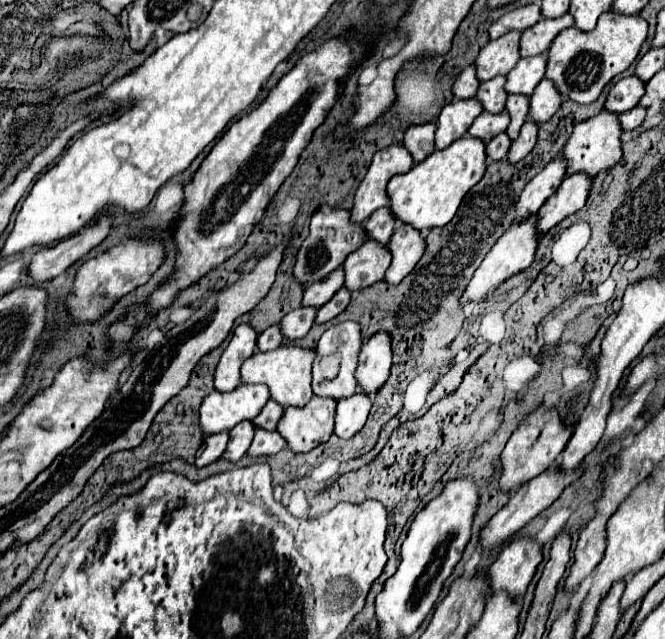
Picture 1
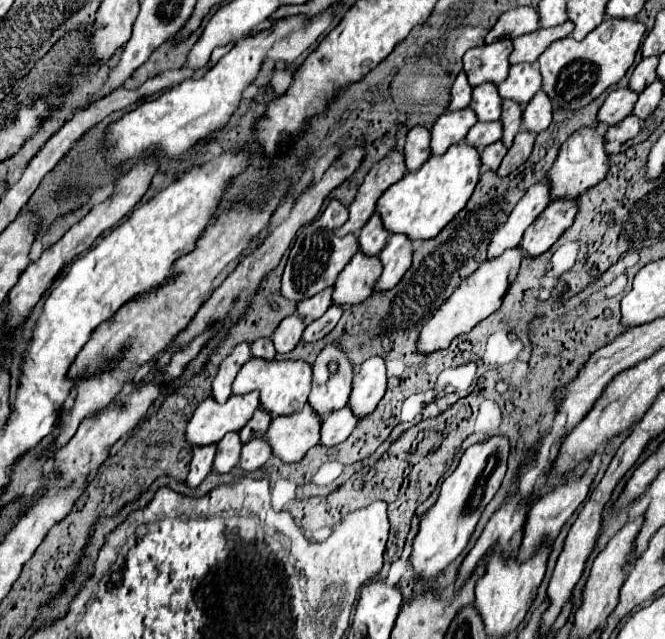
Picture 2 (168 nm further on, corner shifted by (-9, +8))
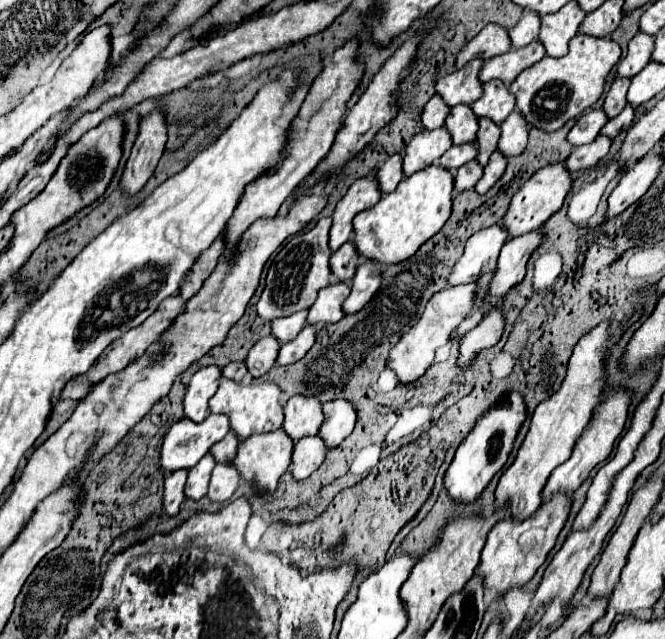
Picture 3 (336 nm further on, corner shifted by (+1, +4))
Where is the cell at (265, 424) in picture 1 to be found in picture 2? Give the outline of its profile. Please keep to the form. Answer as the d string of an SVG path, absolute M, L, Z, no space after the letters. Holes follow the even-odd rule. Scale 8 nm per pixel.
M258 407L256 409L256 413L254 413L254 417L248 421L248 425L244 425L244 429L240 431L240 437L242 437L242 441L244 443L248 443L252 437L256 437L256 435L262 435L266 429L268 429L268 425L272 423L272 415L266 411L266 409L262 409L262 407Z

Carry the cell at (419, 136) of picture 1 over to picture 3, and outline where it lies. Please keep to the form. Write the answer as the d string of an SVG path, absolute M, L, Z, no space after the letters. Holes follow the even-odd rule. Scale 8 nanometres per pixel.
M400 155L390 157L384 165L378 167L378 171L374 173L374 179L384 195L394 191L398 187L398 183L402 181L402 157Z

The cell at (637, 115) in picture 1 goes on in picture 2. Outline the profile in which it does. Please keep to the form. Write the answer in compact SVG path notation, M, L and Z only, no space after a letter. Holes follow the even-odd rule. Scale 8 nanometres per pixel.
M630 115L630 117L626 117L624 121L608 127L608 131L606 131L606 141L614 141L614 139L616 139L616 141L622 141L622 143L624 143L624 141L628 141L628 139L632 139L632 137L638 135L640 125L642 125L642 119Z

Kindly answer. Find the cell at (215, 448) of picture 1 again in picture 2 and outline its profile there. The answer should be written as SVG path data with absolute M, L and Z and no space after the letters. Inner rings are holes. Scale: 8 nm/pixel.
M202 445L202 447L194 447L194 457L190 463L190 473L186 477L186 483L190 487L198 487L204 477L212 471L212 463L216 457L216 445Z

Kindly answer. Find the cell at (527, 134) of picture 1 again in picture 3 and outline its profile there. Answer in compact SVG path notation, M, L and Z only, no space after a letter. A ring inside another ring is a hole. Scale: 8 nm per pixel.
M494 151L494 153L490 155L488 165L484 167L484 175L482 175L482 179L476 183L474 191L476 191L478 195L484 195L484 193L502 177L502 173L504 173L504 169L506 169L506 163L508 163L506 157L502 157L502 153Z

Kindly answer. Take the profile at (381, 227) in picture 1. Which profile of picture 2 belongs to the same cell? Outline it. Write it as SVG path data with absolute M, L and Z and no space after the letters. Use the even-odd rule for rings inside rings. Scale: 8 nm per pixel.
M374 213L358 235L360 251L364 251L368 255L378 255L384 249L388 237L390 237L390 231L384 227L380 213Z

